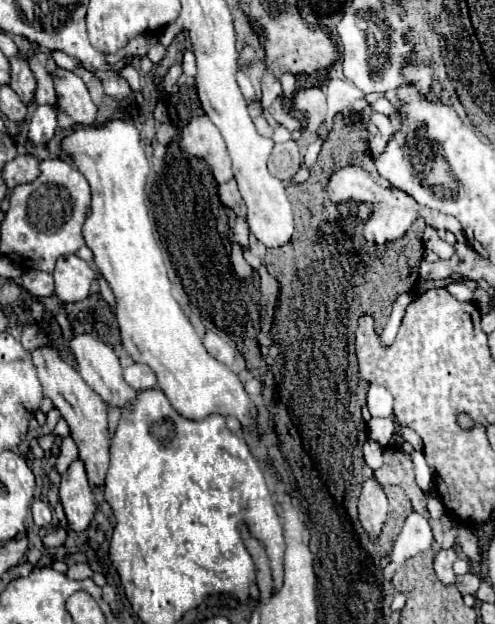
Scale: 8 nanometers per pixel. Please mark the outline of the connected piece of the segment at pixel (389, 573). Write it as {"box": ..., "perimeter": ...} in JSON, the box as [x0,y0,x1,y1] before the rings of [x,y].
{"box":[384,513,432,581],"perimeter":[[[412,513],[400,535],[396,537],[396,543],[394,543],[394,549],[392,549],[392,557],[388,561],[388,565],[384,567],[384,579],[390,581],[394,577],[394,573],[404,565],[406,559],[426,551],[432,543],[432,531],[430,531],[430,525],[424,517],[420,517],[418,513]]]}

